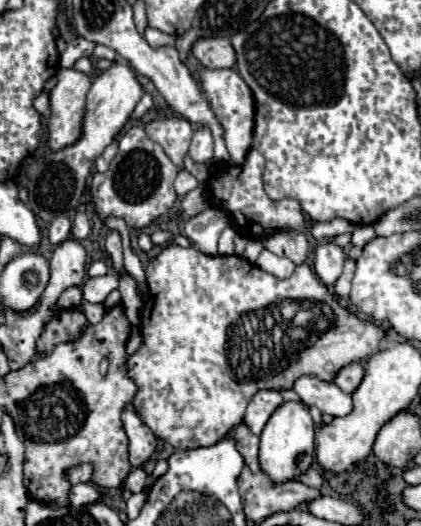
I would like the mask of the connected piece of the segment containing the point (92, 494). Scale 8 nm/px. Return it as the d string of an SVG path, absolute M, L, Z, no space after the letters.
M76 484L72 486L72 492L70 492L70 500L74 506L94 504L100 498L102 498L102 492L94 484Z

